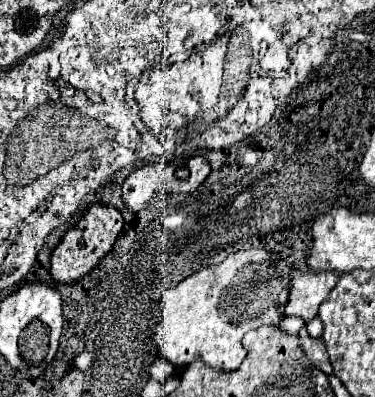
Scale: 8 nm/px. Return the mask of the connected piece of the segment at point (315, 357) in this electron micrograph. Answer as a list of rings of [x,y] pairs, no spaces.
[[[301,330],[299,340],[301,340],[301,350],[303,350],[303,354],[307,356],[307,360],[309,360],[315,368],[319,368],[323,374],[333,374],[333,368],[331,368],[331,364],[329,364],[329,354],[327,354],[327,350],[325,350],[325,344],[323,344],[321,340],[309,338],[307,330]]]

